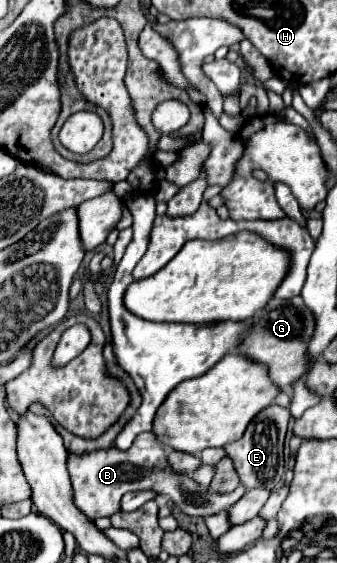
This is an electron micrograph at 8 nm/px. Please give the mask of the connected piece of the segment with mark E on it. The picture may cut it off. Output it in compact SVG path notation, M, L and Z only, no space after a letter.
M268 405L264 407L248 425L248 429L244 431L244 435L226 445L226 453L228 457L232 457L240 483L246 489L254 489L254 487L264 487L264 489L274 489L280 485L280 481L284 479L284 455L282 455L282 447L284 447L284 435L286 435L286 427L290 421L290 413L288 409L280 407L280 405Z

